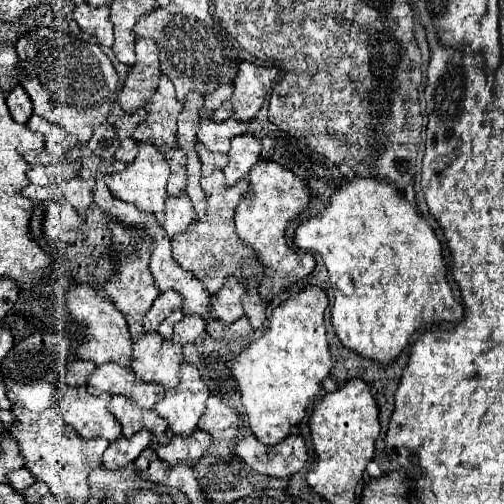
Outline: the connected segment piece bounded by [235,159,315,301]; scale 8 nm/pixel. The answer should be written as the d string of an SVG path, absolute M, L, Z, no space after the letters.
M261 159L249 171L247 179L249 179L249 195L245 195L245 199L241 199L241 203L235 209L235 227L239 239L255 251L257 259L265 269L265 275L257 291L261 299L269 301L273 295L307 277L315 269L315 267L301 267L301 259L293 259L293 249L289 249L289 245L285 245L283 241L287 223L299 213L303 213L305 207L309 205L309 189L291 171L283 169L275 161L265 159Z

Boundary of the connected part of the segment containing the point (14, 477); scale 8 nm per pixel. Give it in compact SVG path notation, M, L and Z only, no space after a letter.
M19 467L17 471L11 471L11 473L7 475L7 483L9 483L13 489L21 491L21 489L25 489L27 485L33 485L35 479L33 479L33 475L31 475L31 471L29 471L27 467Z

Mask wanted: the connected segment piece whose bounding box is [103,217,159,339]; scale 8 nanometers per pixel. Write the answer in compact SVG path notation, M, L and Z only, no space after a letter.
M109 219L109 229L111 229L111 265L113 265L113 275L107 283L103 283L103 291L113 299L113 303L117 305L117 309L125 315L127 323L129 323L129 331L131 337L137 339L143 333L143 315L149 311L149 307L153 305L153 301L159 295L159 289L155 285L155 279L151 275L149 269L149 261L151 261L151 253L153 253L153 239L137 227L127 227L121 225L119 221Z

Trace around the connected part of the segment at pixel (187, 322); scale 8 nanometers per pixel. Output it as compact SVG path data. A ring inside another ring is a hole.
M187 315L173 325L173 343L193 343L205 331L205 321L197 315Z

